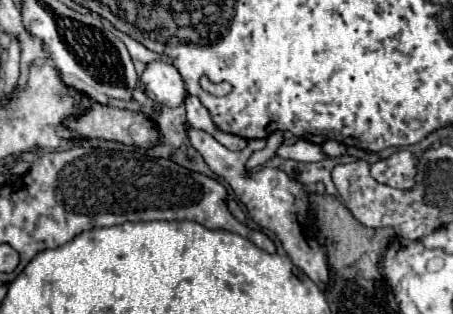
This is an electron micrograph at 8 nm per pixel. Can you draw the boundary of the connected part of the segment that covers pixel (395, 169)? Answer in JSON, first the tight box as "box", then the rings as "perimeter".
{"box":[371,151,415,189],"perimeter":[[[397,151],[387,159],[371,163],[371,177],[383,185],[411,189],[415,177],[415,157],[411,151]]]}

